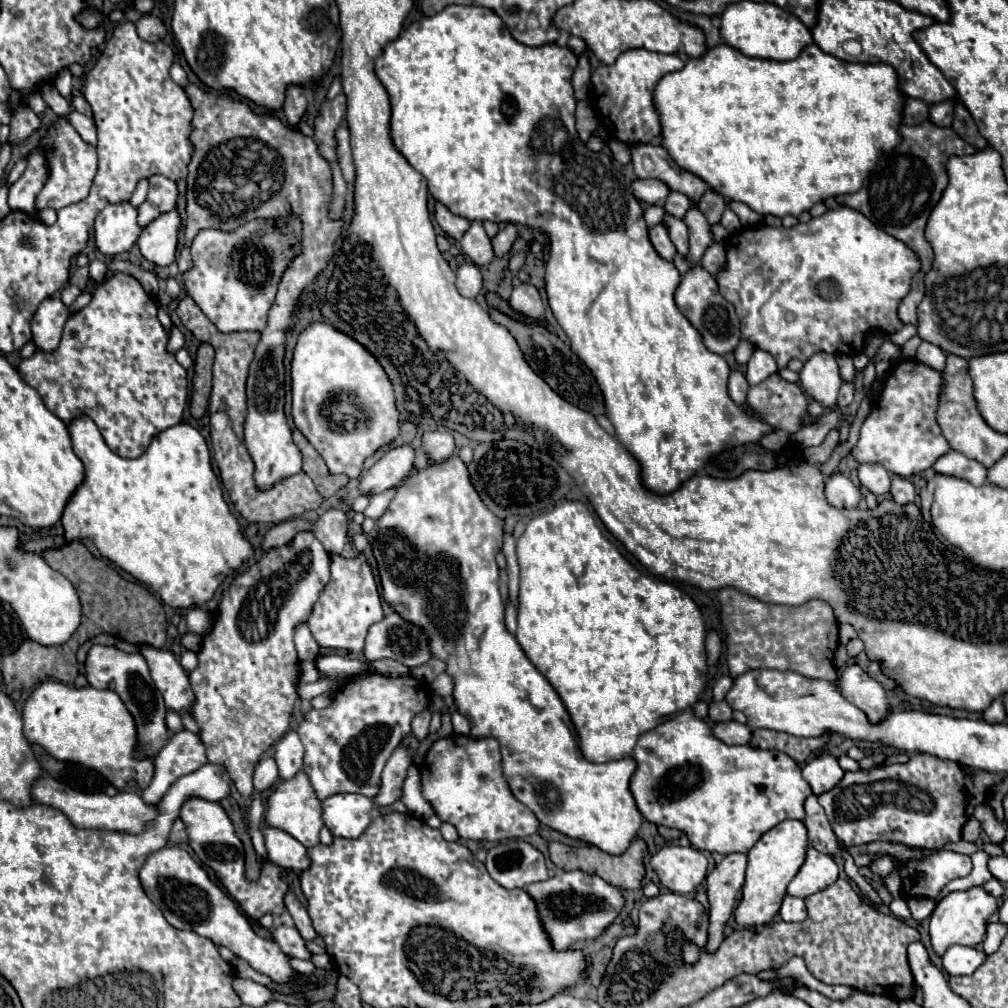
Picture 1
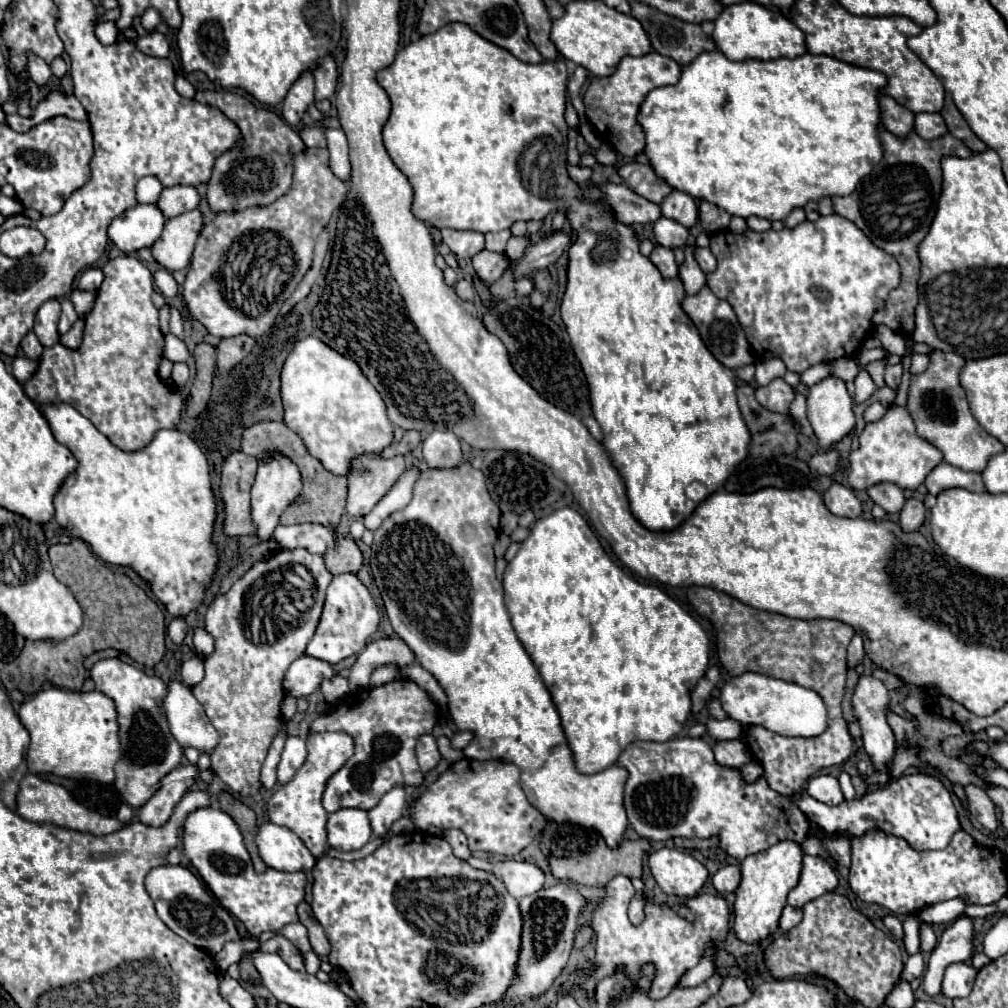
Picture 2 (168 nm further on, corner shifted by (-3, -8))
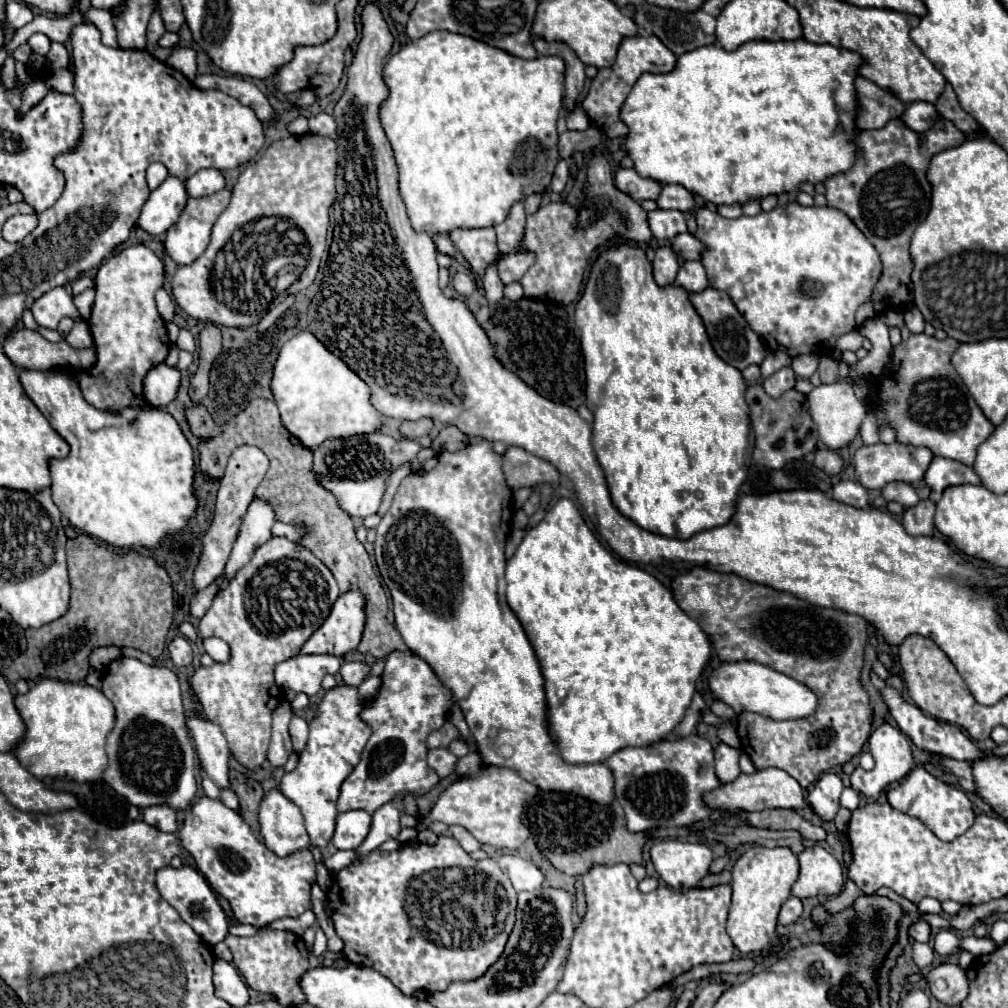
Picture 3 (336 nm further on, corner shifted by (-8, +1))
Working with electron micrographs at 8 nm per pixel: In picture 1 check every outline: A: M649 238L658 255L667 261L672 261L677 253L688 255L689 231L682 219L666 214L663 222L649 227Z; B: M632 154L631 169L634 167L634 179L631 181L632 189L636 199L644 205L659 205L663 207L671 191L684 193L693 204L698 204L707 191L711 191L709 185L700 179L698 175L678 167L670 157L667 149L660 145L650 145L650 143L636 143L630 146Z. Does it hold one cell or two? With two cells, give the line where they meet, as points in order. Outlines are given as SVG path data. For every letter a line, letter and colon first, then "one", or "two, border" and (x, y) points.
A: two, border (663, 221), (667, 226), (668, 236), (677, 252)
B: two, border (634, 177), (659, 178), (671, 190)

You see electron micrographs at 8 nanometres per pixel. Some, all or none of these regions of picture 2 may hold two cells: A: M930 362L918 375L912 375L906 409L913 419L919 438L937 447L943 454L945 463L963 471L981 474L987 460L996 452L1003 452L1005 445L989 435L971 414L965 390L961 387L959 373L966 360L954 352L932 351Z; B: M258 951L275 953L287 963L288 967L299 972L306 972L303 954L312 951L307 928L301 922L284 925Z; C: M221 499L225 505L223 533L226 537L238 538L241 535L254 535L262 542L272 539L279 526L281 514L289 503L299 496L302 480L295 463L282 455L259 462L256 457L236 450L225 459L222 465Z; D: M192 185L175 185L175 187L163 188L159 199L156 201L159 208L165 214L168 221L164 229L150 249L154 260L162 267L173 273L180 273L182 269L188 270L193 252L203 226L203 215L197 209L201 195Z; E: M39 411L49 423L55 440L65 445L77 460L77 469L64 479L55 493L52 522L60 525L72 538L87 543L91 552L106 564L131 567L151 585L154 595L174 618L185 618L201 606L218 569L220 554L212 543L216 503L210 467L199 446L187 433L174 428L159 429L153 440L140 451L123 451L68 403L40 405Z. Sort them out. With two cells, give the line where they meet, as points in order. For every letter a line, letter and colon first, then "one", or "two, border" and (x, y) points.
A: one
B: two, border (277, 934), (285, 937), (302, 954)
C: two, border (260, 462), (257, 465), (254, 481), (249, 491), (249, 518), (253, 527), (253, 534)
D: two, border (196, 208), (183, 211), (168, 218)
E: one

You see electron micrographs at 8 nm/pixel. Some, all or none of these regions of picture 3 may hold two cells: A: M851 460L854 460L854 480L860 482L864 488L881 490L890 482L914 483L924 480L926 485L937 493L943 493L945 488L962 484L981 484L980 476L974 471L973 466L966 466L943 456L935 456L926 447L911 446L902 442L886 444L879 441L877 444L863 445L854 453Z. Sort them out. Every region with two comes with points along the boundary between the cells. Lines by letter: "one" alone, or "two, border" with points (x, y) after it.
A: two, border (935, 456), (925, 470), (923, 479)

